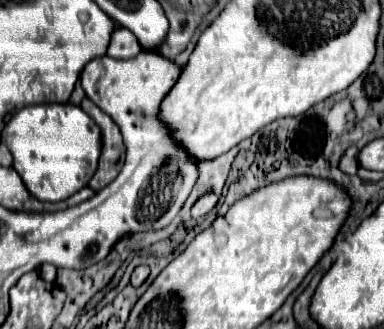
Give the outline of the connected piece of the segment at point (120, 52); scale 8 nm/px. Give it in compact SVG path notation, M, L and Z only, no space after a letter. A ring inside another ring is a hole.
M120 27L112 33L110 45L108 45L108 55L110 57L130 59L130 57L136 57L140 51L142 51L142 47L140 47L140 43L138 43L138 39L132 31Z

